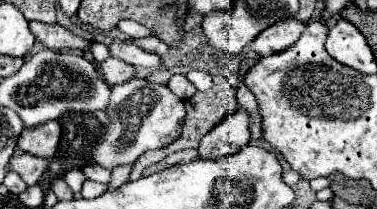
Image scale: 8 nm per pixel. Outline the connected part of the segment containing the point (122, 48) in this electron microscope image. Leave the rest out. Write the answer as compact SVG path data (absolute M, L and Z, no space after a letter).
M114 41L108 45L110 49L110 55L116 57L116 59L122 59L134 67L146 67L146 69L152 69L160 63L160 57L158 55L152 55L140 47L136 47L134 43L122 43L122 41Z

